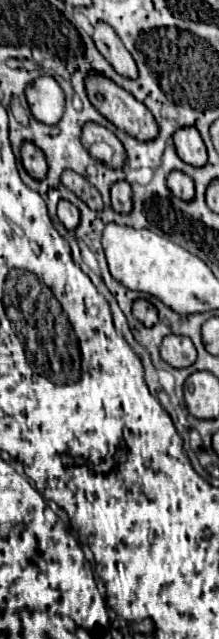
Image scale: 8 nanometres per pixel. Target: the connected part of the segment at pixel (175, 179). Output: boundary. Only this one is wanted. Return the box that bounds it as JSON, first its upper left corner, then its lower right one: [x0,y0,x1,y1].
[168,171,194,201]

